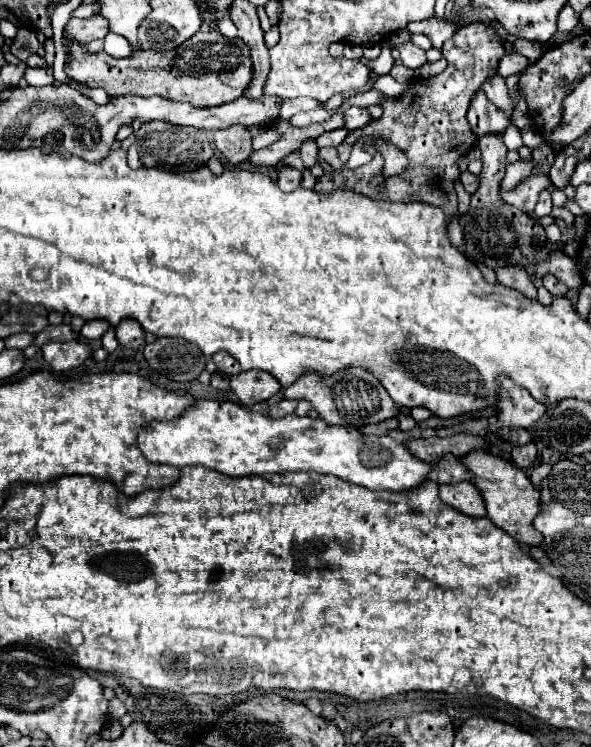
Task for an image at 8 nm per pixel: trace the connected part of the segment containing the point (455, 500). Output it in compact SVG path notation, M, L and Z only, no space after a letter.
M461 482L461 484L441 484L439 486L439 498L449 504L451 508L473 516L473 518L485 518L485 500L481 492L475 488L471 482Z

